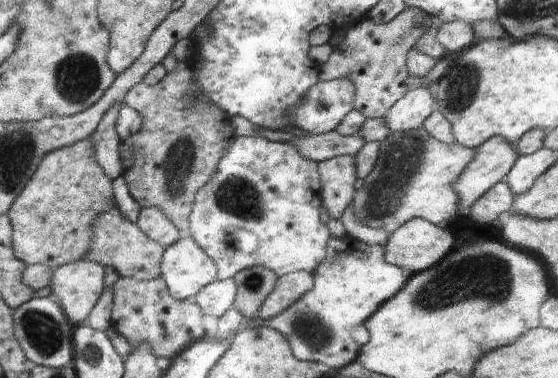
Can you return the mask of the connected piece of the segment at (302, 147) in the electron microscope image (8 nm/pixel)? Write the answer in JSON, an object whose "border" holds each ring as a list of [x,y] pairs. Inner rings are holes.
{"border":[[[327,132],[324,134],[307,135],[307,137],[298,138],[295,142],[288,141],[289,144],[295,144],[303,157],[308,157],[316,162],[333,159],[335,156],[354,156],[365,145],[365,138],[359,132],[352,136],[344,136],[339,132]]]}

